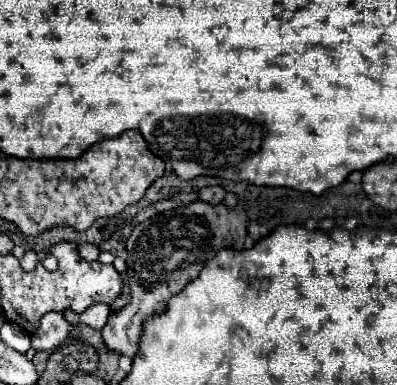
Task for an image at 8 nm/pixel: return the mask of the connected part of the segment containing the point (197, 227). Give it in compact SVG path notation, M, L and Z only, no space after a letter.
M201 199L135 225L125 247L127 269L123 279L129 285L129 303L109 315L109 321L103 327L105 345L121 355L135 357L143 331L143 321L147 317L163 313L167 301L175 293L179 293L189 281L193 281L221 249L243 249L245 237L247 211L243 207L231 209L225 203L211 205Z

